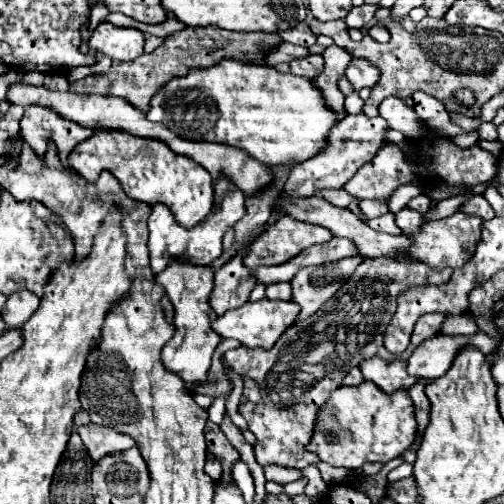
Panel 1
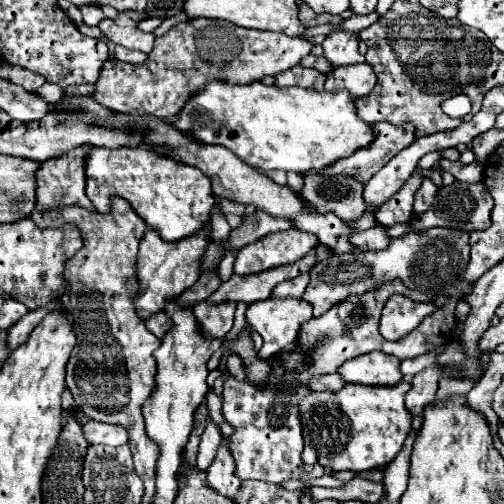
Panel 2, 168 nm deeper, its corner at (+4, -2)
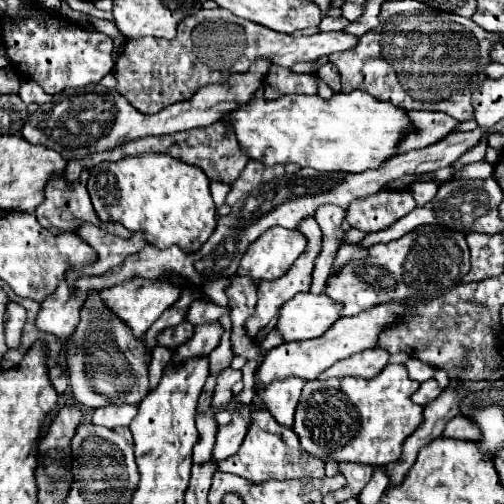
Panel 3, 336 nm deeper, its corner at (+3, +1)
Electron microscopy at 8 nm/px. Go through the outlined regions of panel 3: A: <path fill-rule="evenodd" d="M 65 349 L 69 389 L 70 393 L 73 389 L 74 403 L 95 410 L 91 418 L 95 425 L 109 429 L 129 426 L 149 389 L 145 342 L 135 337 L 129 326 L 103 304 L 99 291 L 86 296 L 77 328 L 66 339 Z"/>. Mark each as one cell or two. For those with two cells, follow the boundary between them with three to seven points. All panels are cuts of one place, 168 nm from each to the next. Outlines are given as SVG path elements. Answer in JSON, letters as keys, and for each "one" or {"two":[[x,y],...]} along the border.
{"A":{"two":[[137,406],[129,403],[117,404],[110,402],[94,409]]}}

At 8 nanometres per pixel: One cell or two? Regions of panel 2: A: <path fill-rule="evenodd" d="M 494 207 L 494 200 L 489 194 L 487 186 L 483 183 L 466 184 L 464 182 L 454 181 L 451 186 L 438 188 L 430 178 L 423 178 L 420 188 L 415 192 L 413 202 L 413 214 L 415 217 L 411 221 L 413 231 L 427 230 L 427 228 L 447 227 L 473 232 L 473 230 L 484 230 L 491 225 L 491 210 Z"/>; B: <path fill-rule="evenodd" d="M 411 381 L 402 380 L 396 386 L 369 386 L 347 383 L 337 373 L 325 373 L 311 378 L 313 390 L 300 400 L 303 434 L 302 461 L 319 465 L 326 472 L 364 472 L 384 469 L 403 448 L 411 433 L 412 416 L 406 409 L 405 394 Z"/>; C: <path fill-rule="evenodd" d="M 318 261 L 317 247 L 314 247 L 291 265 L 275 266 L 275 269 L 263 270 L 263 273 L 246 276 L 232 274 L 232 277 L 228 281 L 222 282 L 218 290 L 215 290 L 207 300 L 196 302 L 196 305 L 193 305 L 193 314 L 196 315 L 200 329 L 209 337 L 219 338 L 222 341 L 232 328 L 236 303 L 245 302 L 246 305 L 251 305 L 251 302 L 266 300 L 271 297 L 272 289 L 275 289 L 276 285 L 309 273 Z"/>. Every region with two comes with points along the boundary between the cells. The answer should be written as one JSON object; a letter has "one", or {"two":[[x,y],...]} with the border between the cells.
{"A":{"two":[[439,189],[431,205],[415,217]]},"B":{"two":[[346,382],[335,392],[326,390],[313,391]]},"C":{"two":[[207,300],[214,303],[230,300],[234,304]]}}

